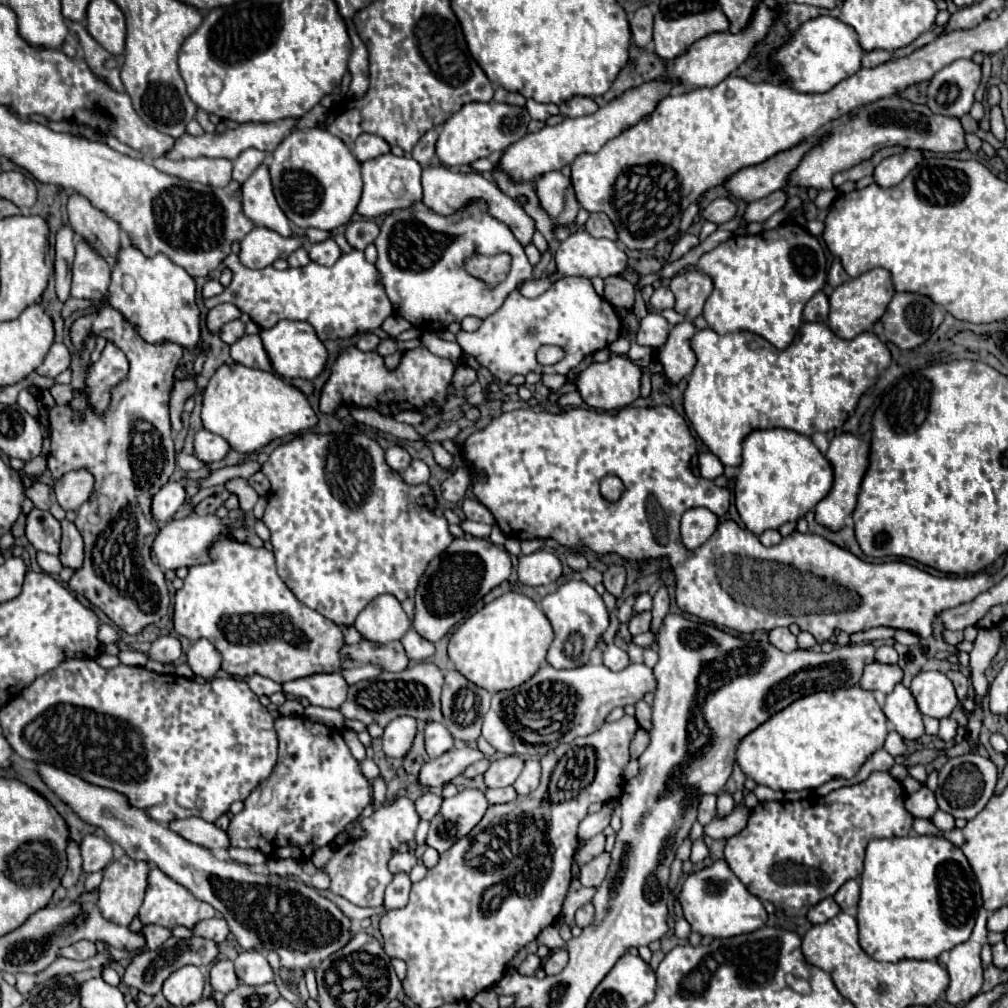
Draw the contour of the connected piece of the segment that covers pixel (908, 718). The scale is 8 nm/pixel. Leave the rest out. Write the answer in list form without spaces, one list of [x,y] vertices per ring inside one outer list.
[[[898,683],[892,693],[886,695],[884,701],[884,715],[888,721],[894,725],[894,729],[904,737],[904,739],[920,739],[924,735],[924,725],[922,725],[922,713],[910,693],[908,687]]]

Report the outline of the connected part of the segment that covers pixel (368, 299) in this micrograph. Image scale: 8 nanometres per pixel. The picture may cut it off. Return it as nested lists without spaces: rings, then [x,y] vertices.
[[[362,251],[342,255],[332,267],[310,261],[306,267],[288,267],[284,271],[276,271],[274,267],[248,269],[240,265],[239,256],[235,253],[228,255],[223,263],[233,273],[232,283],[218,297],[206,299],[204,305],[212,309],[218,303],[234,303],[262,329],[272,329],[284,319],[306,321],[316,329],[322,341],[350,339],[356,333],[378,329],[382,321],[392,315],[392,305],[378,281],[378,271],[364,259]]]

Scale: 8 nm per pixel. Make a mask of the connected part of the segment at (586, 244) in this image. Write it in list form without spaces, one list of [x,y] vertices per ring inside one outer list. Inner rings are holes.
[[[576,231],[566,241],[560,243],[560,247],[556,251],[556,265],[558,265],[556,273],[544,279],[523,283],[519,289],[520,293],[527,298],[535,298],[548,290],[552,283],[556,279],[560,279],[560,277],[580,276],[590,279],[590,277],[598,275],[598,277],[606,279],[606,277],[612,277],[612,275],[620,275],[628,267],[628,257],[626,257],[624,249],[616,241],[596,239],[596,237],[588,235],[586,231]]]

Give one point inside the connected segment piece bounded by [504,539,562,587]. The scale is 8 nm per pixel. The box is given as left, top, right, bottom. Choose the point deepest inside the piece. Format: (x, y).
(541, 567)

